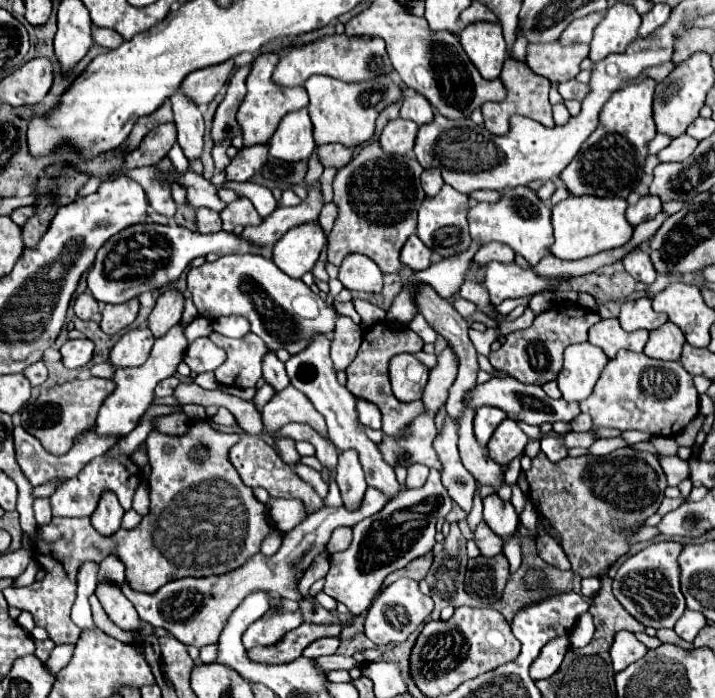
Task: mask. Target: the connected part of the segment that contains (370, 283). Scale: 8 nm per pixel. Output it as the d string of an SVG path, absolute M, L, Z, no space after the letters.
M348 253L344 257L338 279L344 287L350 287L350 291L382 291L382 271L372 259L360 253Z

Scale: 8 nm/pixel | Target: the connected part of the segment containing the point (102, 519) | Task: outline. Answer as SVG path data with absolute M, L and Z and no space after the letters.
M104 491L96 511L92 513L92 525L96 527L96 531L104 535L112 535L112 531L120 529L122 515L124 515L124 509L120 507L116 495L112 491Z

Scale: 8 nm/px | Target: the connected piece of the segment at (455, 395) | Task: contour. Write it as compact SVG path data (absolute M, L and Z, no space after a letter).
M414 283L414 301L418 311L424 315L424 319L430 323L432 329L436 329L446 341L448 345L456 351L458 359L460 359L460 371L458 377L454 381L454 385L450 387L450 395L446 401L446 411L452 415L460 415L460 411L464 409L464 391L468 391L468 387L476 385L476 371L478 371L478 361L476 361L476 349L468 337L468 321L446 301L442 299L432 287L428 287L426 283Z

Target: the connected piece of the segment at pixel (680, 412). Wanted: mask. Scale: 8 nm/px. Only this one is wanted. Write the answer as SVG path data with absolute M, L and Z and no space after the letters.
M618 351L614 359L608 361L604 373L600 375L594 393L580 403L582 413L592 417L592 429L577 433L570 431L566 435L551 430L542 435L540 426L530 426L522 421L518 424L529 439L558 437L566 447L590 447L596 441L596 429L636 429L656 437L674 437L678 435L696 415L698 415L698 391L692 383L692 375L678 361L658 361L644 353Z

